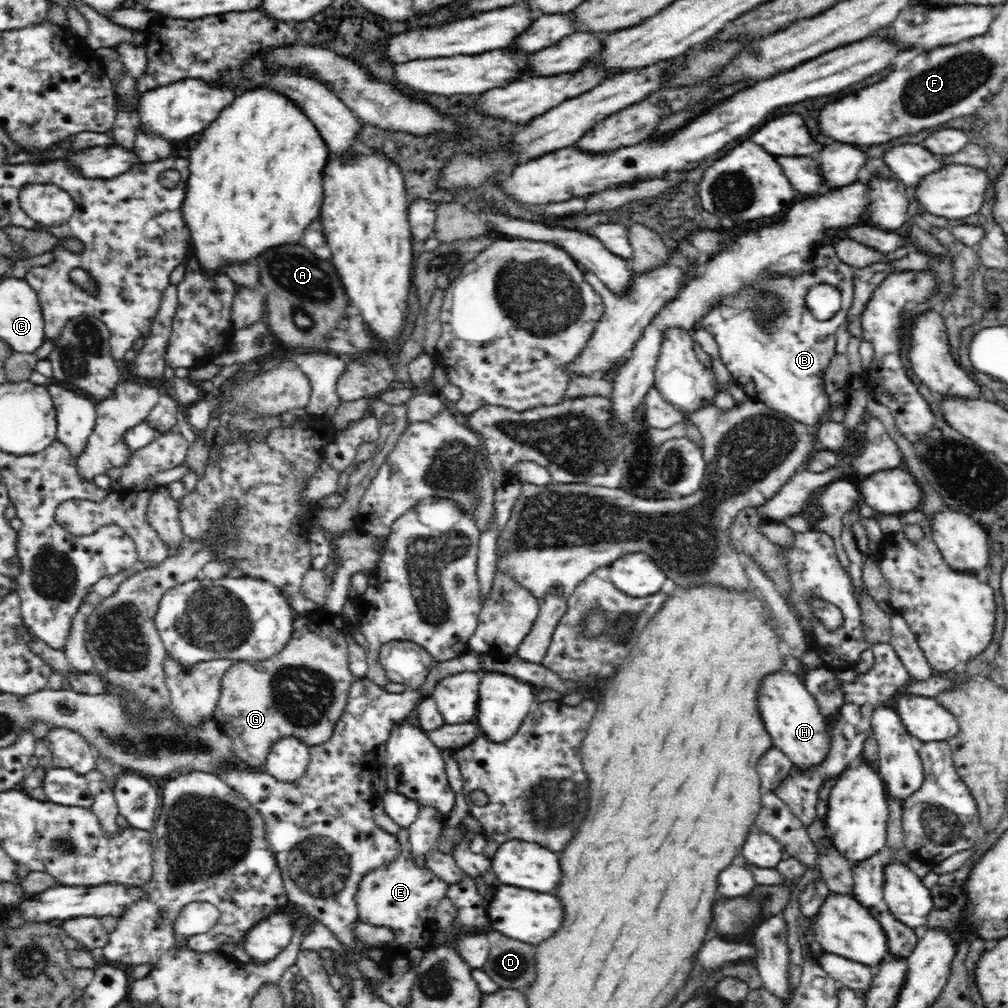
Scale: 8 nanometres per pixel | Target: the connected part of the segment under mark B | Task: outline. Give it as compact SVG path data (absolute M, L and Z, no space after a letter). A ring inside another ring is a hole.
M832 245L818 246L813 255L813 268L810 272L802 272L802 274L798 274L798 276L787 276L770 272L770 274L768 274L768 276L764 276L764 278L756 276L756 280L748 280L745 288L742 288L741 291L736 292L734 295L722 296L721 300L718 300L718 303L714 304L714 307L708 310L708 314L702 316L702 319L700 320L700 328L706 330L706 332L709 332L713 336L717 342L722 363L724 363L724 366L729 370L732 380L746 391L746 394L750 399L753 399L756 402L762 402L766 406L772 408L772 410L782 412L782 414L786 414L786 416L789 416L795 421L814 427L814 424L822 423L822 420L826 420L826 418L828 418L828 416L826 416L826 412L830 410L830 403L828 403L828 395L826 395L826 391L824 390L824 373L836 354L835 334L838 328L840 328L840 325L844 323L844 320L846 320L848 306L851 304L853 299L853 276L854 267L848 266L848 264L844 264L840 259L838 259L838 255L836 255L836 251L834 251L834 247ZM817 284L829 284L836 287L841 292L842 305L840 310L838 310L832 318L828 318L828 320L818 320L812 314L812 311L808 308L805 301L806 295L810 292L810 288Z

